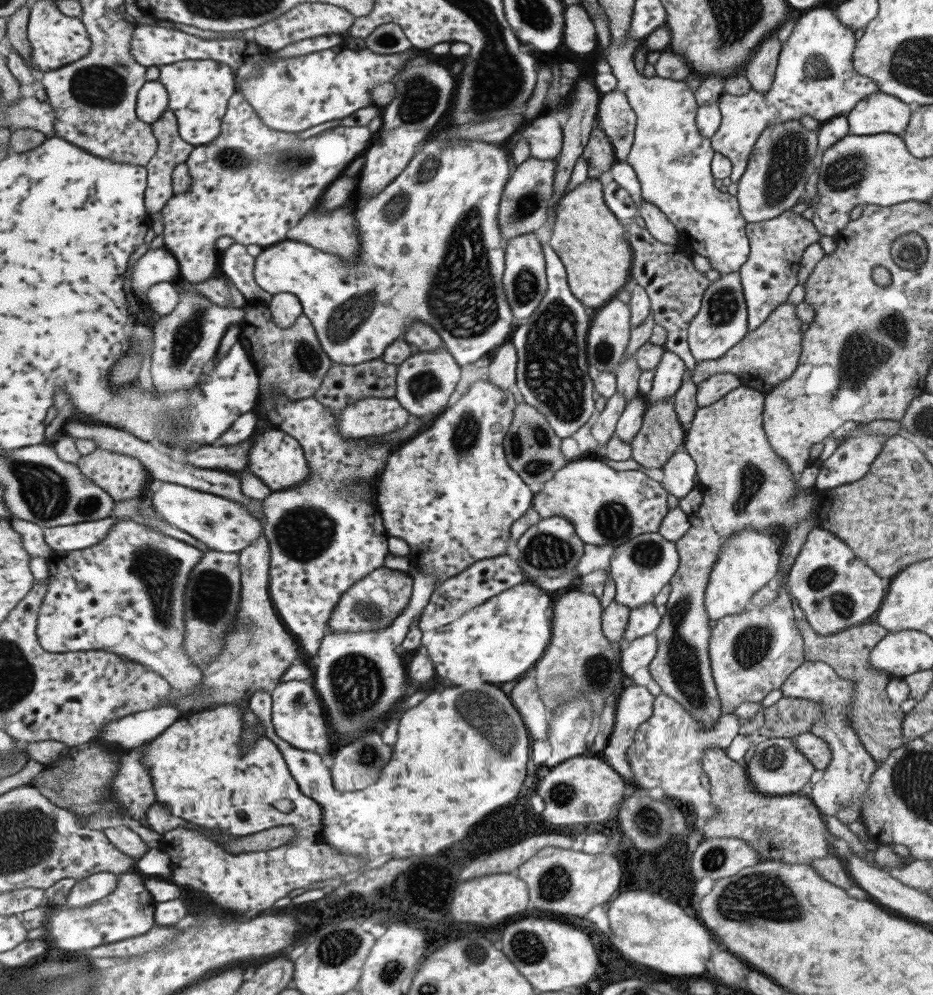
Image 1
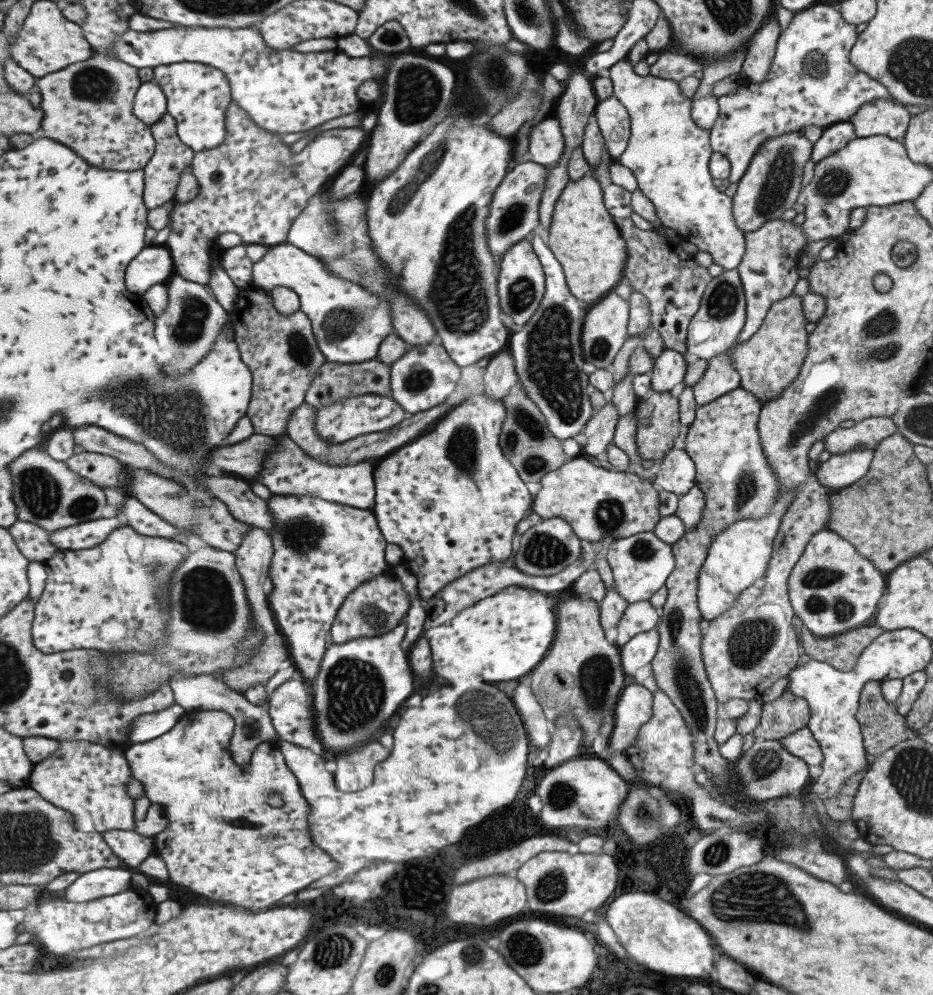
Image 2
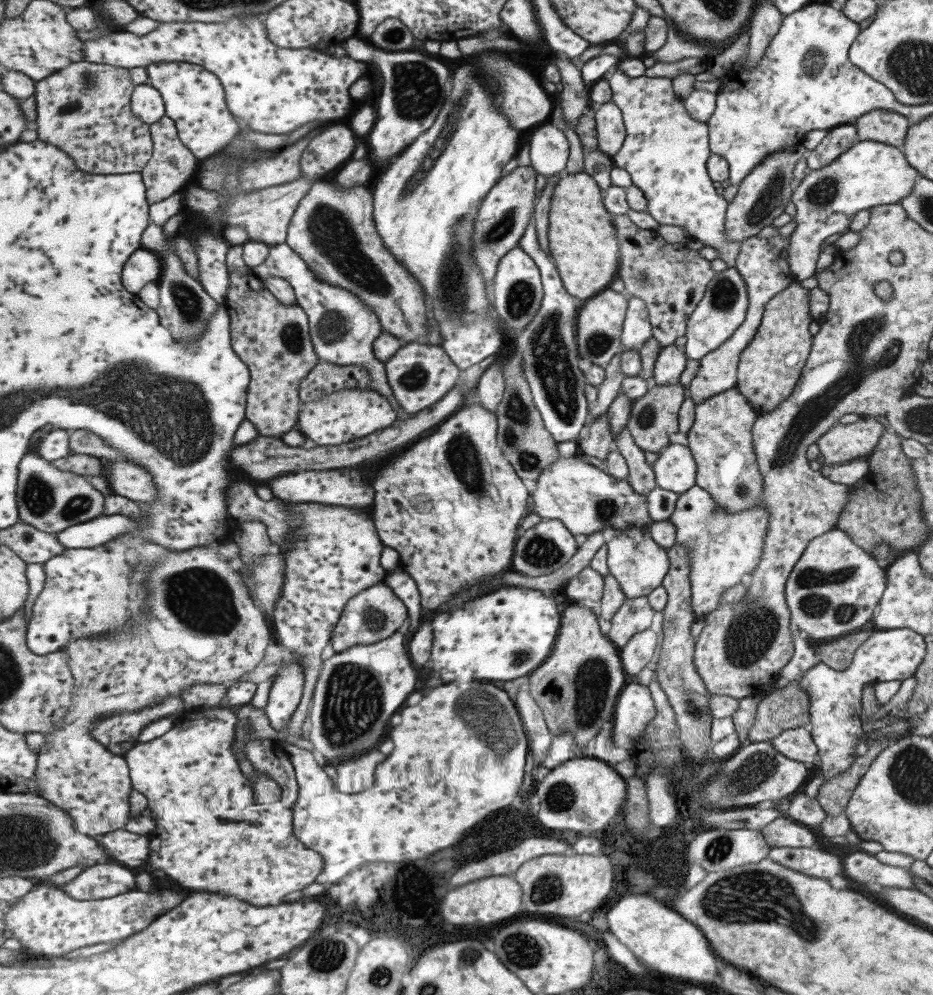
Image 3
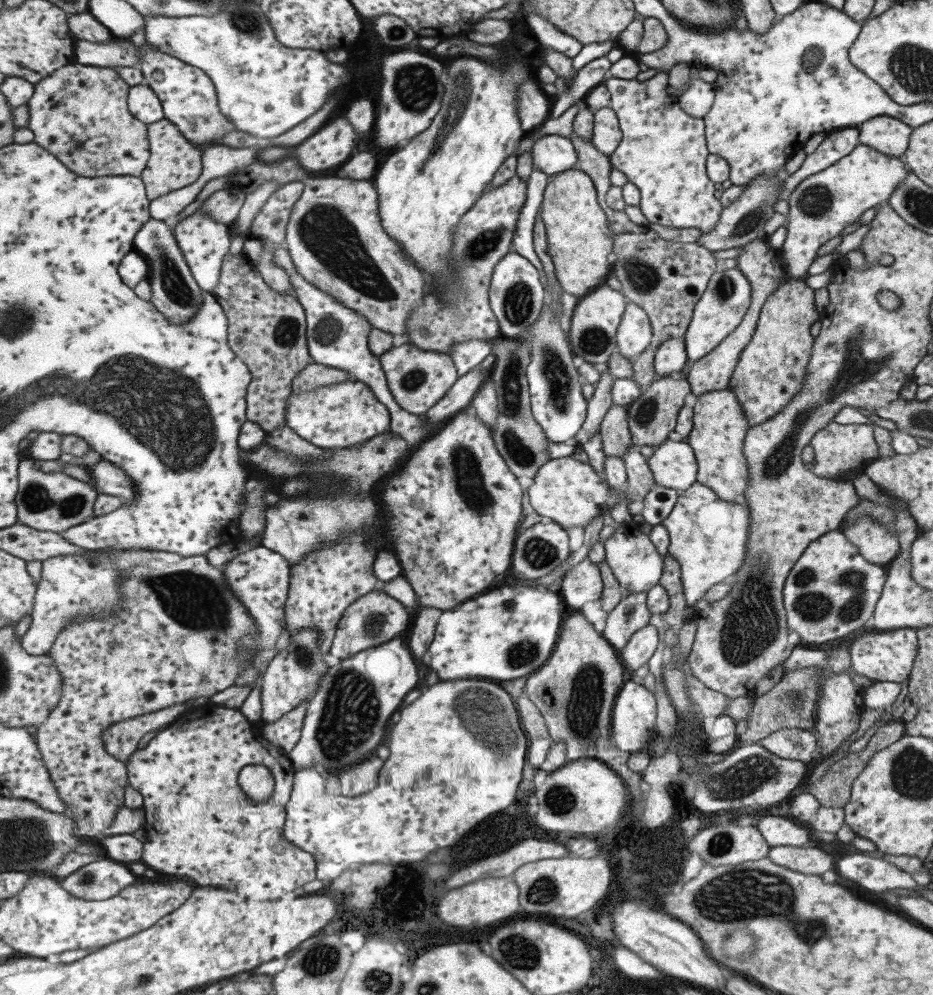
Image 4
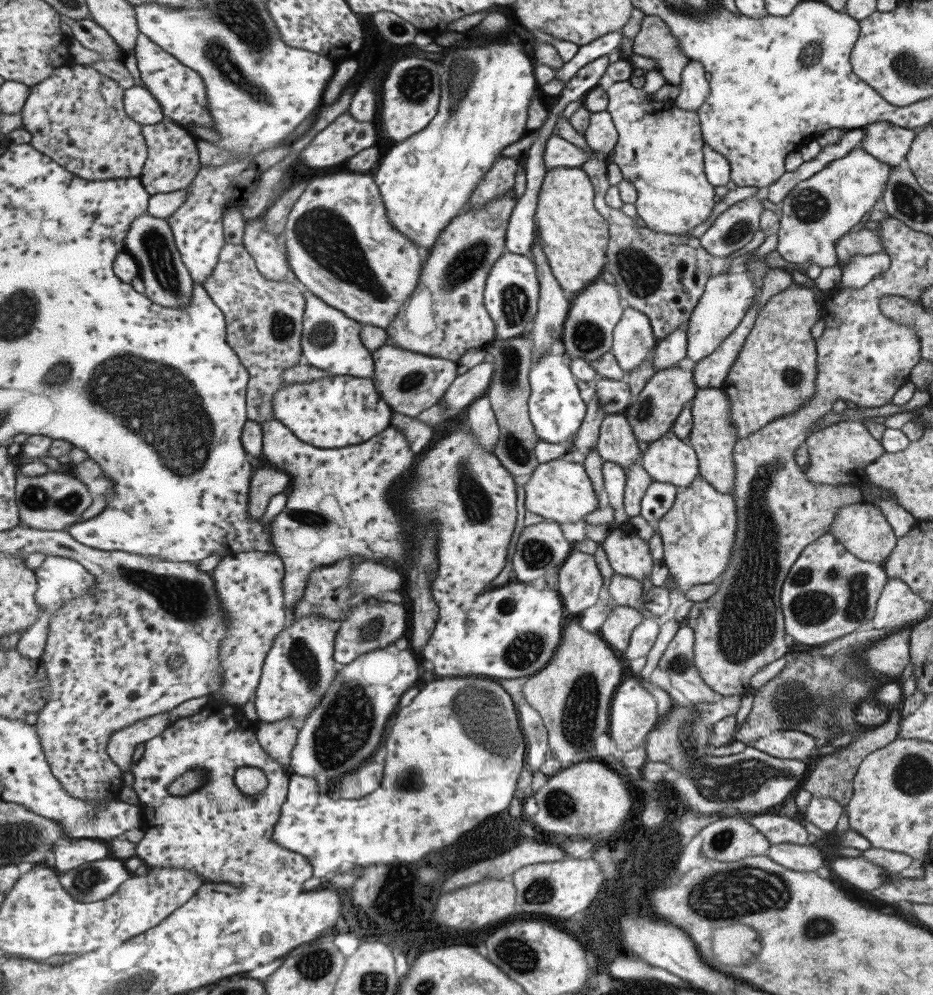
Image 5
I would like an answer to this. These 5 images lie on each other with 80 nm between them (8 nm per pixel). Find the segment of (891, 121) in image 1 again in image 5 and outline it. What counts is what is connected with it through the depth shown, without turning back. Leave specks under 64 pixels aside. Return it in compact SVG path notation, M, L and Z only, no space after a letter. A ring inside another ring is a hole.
M875 121L862 127L863 138L859 146L879 162L895 167L906 158L914 129L906 129L887 121Z

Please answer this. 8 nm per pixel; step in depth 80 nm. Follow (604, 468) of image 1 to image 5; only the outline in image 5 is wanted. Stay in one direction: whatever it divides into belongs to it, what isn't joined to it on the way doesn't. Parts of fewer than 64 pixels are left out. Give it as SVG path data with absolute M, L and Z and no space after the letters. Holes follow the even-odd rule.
M558 459L540 464L524 486L527 510L543 516L547 520L560 524L565 522L586 521L593 512L600 508L593 481L584 464L575 464L565 459Z

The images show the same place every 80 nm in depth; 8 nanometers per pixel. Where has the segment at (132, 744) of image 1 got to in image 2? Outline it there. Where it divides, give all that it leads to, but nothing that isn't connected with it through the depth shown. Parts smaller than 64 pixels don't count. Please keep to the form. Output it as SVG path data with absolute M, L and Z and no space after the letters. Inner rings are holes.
M176 704L172 708L162 710L158 713L144 714L137 722L132 733L129 733L129 738L132 739L132 744L141 744L150 740L163 736L169 732L179 719L187 712L186 708Z

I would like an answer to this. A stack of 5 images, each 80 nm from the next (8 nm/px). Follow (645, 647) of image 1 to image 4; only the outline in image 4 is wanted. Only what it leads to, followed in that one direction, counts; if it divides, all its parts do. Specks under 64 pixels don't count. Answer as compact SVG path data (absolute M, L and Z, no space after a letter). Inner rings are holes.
M649 624L640 628L621 651L622 660L625 661L627 668L632 672L645 666L657 652L659 642L661 642L659 628Z

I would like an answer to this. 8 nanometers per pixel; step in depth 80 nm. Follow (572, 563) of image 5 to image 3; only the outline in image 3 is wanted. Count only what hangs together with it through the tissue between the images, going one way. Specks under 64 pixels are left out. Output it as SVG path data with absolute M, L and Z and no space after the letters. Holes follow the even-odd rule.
M589 566L571 578L561 594L568 602L579 603L589 599L597 602L604 597L605 585L602 574Z

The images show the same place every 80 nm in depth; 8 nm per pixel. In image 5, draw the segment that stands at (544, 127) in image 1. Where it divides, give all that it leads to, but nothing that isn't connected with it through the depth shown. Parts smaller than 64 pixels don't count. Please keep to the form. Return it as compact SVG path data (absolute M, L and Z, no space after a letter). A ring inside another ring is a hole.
M552 134L546 141L544 148L544 164L546 169L559 168L582 168L593 155L600 159L608 159L606 152L588 152L584 148L575 146L572 142L565 140L561 135Z

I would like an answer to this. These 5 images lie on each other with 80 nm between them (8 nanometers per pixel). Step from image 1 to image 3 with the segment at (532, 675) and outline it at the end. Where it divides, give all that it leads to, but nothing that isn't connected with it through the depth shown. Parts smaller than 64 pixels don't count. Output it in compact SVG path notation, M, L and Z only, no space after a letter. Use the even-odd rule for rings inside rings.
M529 689L519 691L519 696L514 701L521 711L522 721L525 723L526 733L529 735L530 750L533 752L535 762L545 762L548 758L554 735L548 727L543 709L537 704L536 699L529 694Z

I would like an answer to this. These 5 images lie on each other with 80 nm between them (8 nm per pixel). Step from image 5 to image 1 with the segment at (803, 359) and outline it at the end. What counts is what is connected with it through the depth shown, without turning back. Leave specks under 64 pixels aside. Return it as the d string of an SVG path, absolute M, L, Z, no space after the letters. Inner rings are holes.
M783 302L769 313L769 316L753 330L747 331L745 336L733 345L723 357L715 360L696 362L694 372L689 376L693 384L700 384L709 376L720 372L730 372L739 377L740 384L768 393L771 387L785 380L797 366L801 352L800 320L795 316L795 307Z

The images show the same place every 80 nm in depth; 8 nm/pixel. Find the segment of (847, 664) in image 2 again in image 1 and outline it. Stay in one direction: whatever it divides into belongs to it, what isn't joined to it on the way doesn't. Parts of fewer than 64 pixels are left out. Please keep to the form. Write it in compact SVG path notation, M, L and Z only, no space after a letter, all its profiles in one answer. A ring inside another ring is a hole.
M807 619L799 620L796 627L803 639L805 661L824 662L839 678L852 682L854 693L850 711L846 714L848 724L874 761L885 760L892 750L903 744L904 739L900 728L903 713L899 706L888 700L886 693L887 684L893 676L869 667L869 653L888 631L877 623L865 622L823 636L814 632Z

